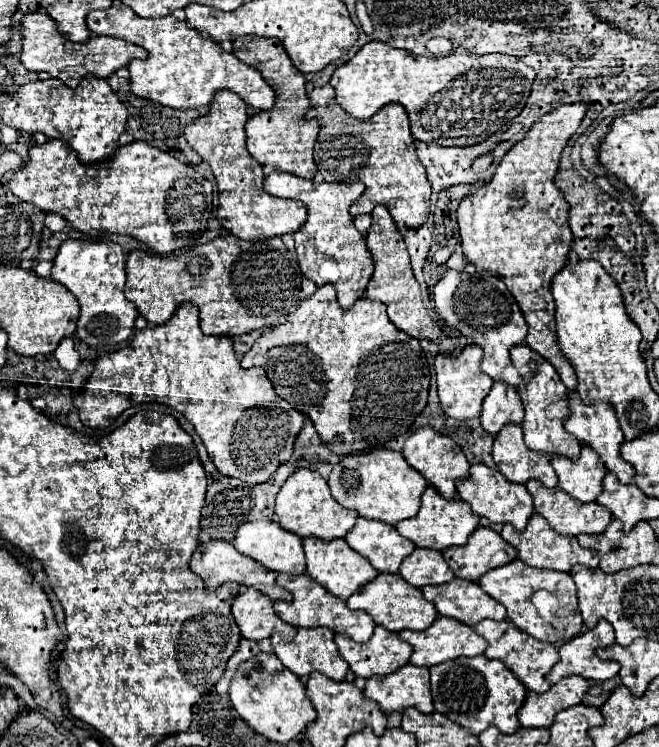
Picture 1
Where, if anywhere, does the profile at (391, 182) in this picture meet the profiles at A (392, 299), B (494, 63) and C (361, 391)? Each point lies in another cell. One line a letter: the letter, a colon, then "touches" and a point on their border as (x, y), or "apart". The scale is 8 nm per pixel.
A: touches (387, 210)
B: touches (377, 111)
C: apart

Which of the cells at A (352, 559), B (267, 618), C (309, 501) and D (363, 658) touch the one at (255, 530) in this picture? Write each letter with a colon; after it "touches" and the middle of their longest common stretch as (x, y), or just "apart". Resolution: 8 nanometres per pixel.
A: touches (304, 554)
B: apart
C: touches (287, 530)
D: apart

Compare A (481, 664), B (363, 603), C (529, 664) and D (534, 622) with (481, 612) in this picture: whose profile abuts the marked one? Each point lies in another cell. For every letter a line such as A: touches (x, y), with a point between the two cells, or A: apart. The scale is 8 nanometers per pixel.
A: apart
B: touches (429, 600)
C: touches (490, 618)
D: touches (493, 598)

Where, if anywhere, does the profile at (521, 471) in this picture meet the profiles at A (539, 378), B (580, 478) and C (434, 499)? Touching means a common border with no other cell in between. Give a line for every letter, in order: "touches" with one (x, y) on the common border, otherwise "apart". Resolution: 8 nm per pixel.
A: touches (528, 446)
B: touches (554, 470)
C: apart

